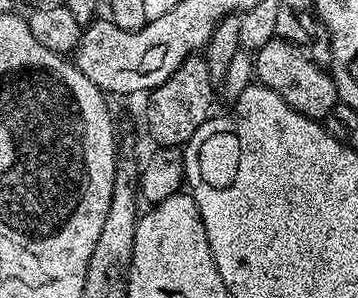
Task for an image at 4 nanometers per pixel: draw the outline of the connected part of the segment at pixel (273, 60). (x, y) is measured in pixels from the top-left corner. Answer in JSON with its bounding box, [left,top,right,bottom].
[254,36,338,119]

